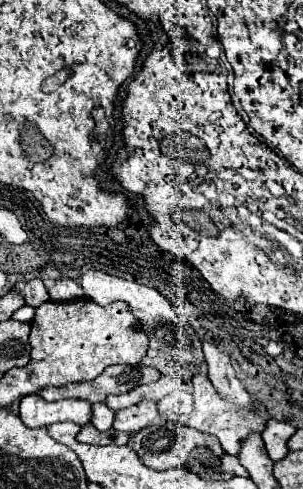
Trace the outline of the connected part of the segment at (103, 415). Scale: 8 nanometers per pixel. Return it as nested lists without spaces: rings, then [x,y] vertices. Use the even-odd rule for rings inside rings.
[[[92,404],[92,424],[100,430],[106,432],[112,428],[112,420],[114,420],[114,410],[110,410],[106,404]]]

